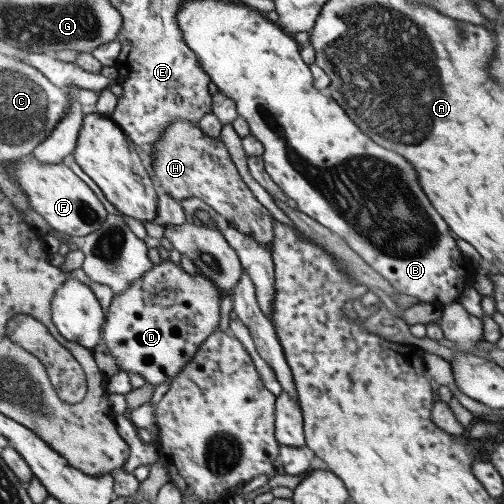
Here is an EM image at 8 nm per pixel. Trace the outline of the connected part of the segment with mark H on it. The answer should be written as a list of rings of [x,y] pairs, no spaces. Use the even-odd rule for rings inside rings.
[[[170,118],[162,138],[152,144],[152,158],[145,165],[155,187],[158,186],[169,198],[180,202],[195,197],[231,222],[237,232],[272,249],[273,218],[242,182],[219,137],[207,137],[195,122]]]

